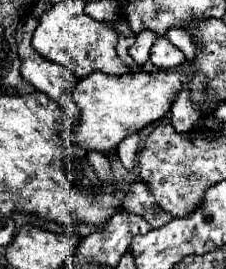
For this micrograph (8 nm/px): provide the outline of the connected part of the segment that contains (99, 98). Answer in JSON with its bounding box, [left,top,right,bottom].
[64,72,206,152]

